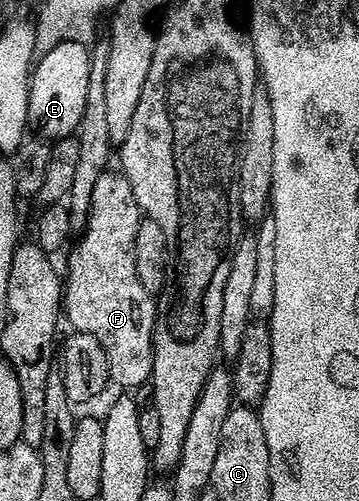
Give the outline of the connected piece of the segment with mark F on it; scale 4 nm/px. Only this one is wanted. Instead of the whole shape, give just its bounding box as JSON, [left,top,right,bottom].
[64,172,156,390]

